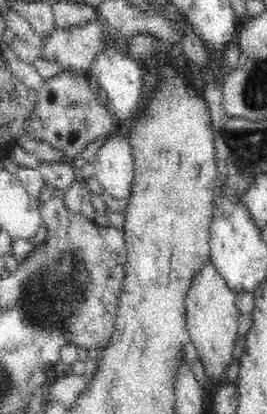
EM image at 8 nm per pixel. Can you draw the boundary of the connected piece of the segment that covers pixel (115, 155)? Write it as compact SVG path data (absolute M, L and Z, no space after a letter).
M116 134L99 147L93 161L94 177L113 200L130 197L136 175L134 158L128 139Z

